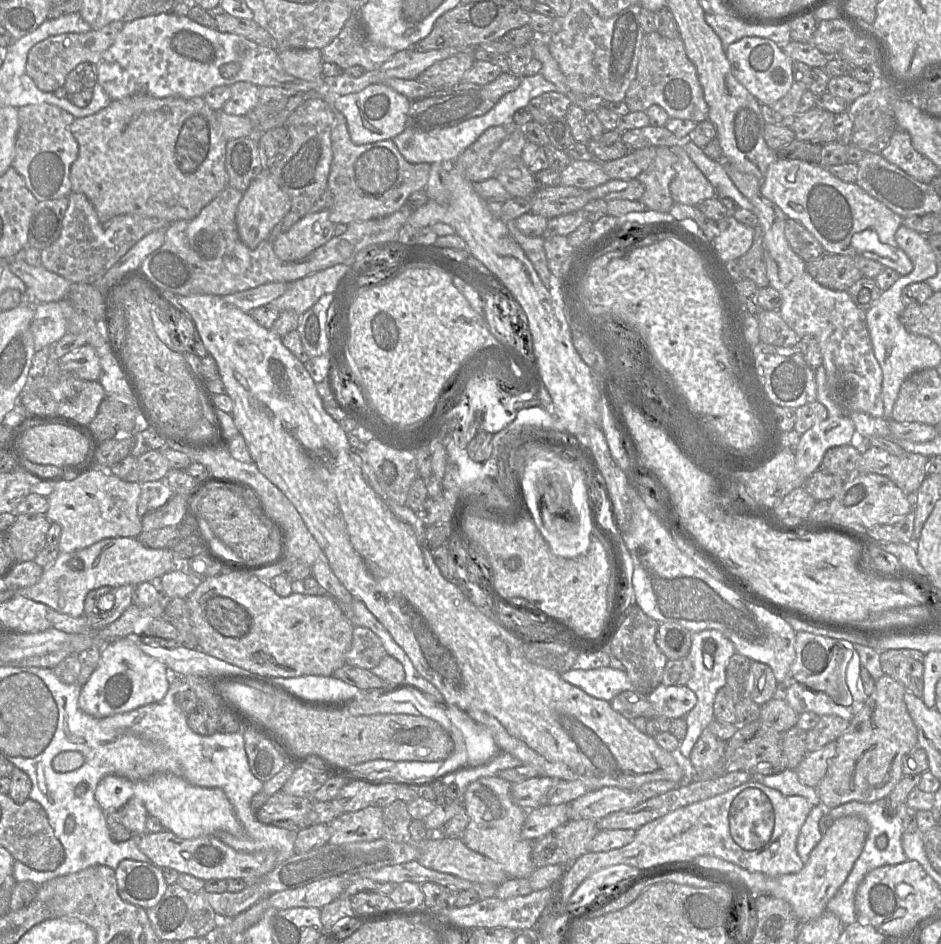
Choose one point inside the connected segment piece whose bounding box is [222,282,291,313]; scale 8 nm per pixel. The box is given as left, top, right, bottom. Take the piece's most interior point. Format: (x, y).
(247, 300)

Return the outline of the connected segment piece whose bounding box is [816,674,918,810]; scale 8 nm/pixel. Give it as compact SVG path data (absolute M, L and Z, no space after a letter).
M883 675L863 709L836 740L836 754L816 790L826 810L848 802L871 803L886 799L903 776L902 758L918 747L917 729L904 702L905 687Z

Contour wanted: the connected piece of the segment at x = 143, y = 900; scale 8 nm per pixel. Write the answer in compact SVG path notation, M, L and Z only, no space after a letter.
M122 860L115 876L121 899L145 910L154 907L168 887L163 870L151 862Z

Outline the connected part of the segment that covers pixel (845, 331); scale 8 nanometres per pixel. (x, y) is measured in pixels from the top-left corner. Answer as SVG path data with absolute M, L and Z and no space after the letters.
M723 155L719 161L738 190L752 203L753 213L757 216L758 224L763 230L762 245L766 275L769 286L776 289L782 296L782 305L779 309L781 317L800 338L805 335L814 335L818 340L823 357L822 364L826 372L829 397L847 412L863 412L873 417L883 417L882 370L874 356L866 323L866 312L853 303L847 291L828 289L816 282L806 271L806 262L792 250L785 237L785 221L788 217L774 202L761 193L761 182L753 174L738 170L733 164L726 161Z

